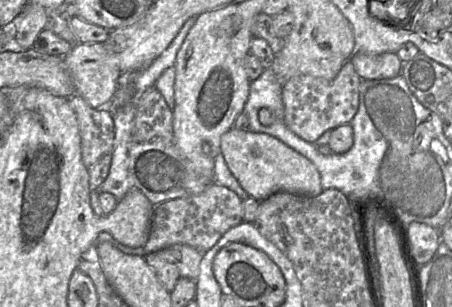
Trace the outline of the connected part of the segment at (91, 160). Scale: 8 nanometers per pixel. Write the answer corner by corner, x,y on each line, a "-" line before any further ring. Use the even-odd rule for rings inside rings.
82,97
68,98
76,114
81,136
82,160
89,174
91,189
106,179
114,150
114,121
109,109
95,109

